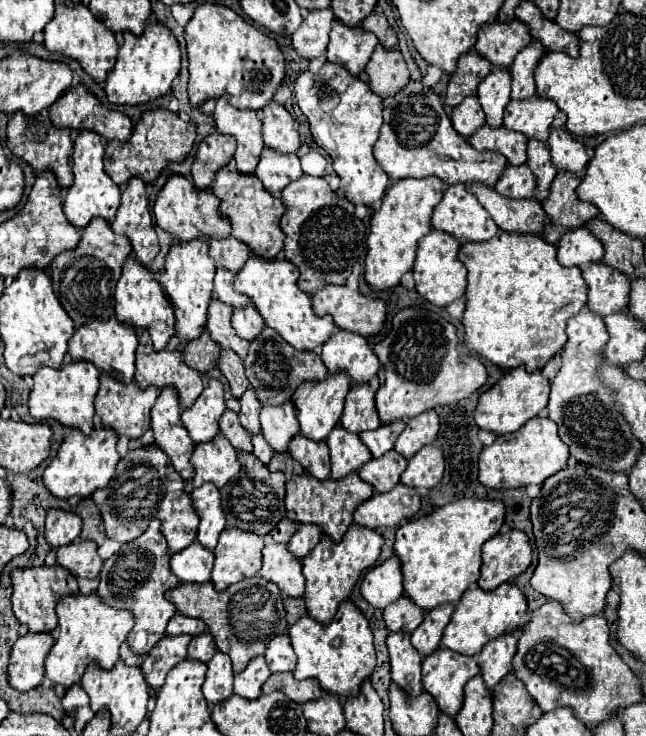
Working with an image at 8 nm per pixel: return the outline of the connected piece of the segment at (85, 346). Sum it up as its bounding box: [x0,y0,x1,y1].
[68,319,138,383]

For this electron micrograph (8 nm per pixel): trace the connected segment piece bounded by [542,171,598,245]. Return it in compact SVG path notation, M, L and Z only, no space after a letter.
M558 171L552 187L550 197L542 203L542 209L552 219L546 227L542 239L550 245L558 245L560 237L568 233L568 229L580 229L590 219L598 217L598 209L590 203L582 203L576 197L576 187L580 185L580 177L572 173Z

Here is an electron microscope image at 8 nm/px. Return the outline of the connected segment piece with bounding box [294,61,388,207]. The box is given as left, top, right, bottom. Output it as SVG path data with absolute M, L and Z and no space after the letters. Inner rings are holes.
M328 61L324 63L324 67L318 73L310 73L310 71L300 73L294 93L296 93L298 107L302 109L302 113L306 115L306 119L310 123L314 141L330 155L332 167L342 181L338 191L342 191L344 197L352 205L374 207L378 201L382 201L382 197L388 189L388 175L380 169L380 165L376 163L376 159L372 155L372 147L374 147L374 143L378 139L378 131L382 127L382 99L370 91L370 87L364 79L352 77L342 65L334 65Z

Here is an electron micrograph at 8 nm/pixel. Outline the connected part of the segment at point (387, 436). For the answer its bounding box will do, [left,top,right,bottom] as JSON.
[360,421,406,459]

